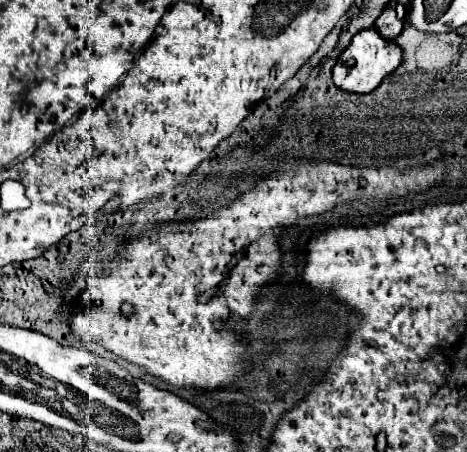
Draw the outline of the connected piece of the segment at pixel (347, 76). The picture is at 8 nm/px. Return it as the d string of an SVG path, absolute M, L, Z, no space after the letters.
M368 28L368 30L358 32L352 38L350 46L342 52L342 56L340 56L342 64L334 66L332 80L338 88L342 88L346 92L366 94L366 92L376 90L380 86L380 82L400 66L400 60L402 60L400 46L396 42L386 42L386 38L380 38L380 34L374 28Z

